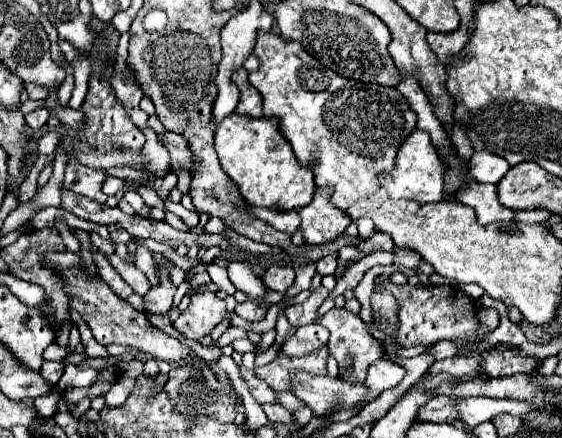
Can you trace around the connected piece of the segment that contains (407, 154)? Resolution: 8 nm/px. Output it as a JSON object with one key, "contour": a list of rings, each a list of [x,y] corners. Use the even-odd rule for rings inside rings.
{"contour":[[[414,130],[404,140],[404,144],[400,146],[398,156],[396,156],[396,166],[388,176],[388,182],[390,182],[390,194],[396,198],[408,198],[418,204],[446,200],[446,194],[444,194],[446,166],[438,158],[438,154],[430,142],[430,134],[426,134],[422,130]]]}

